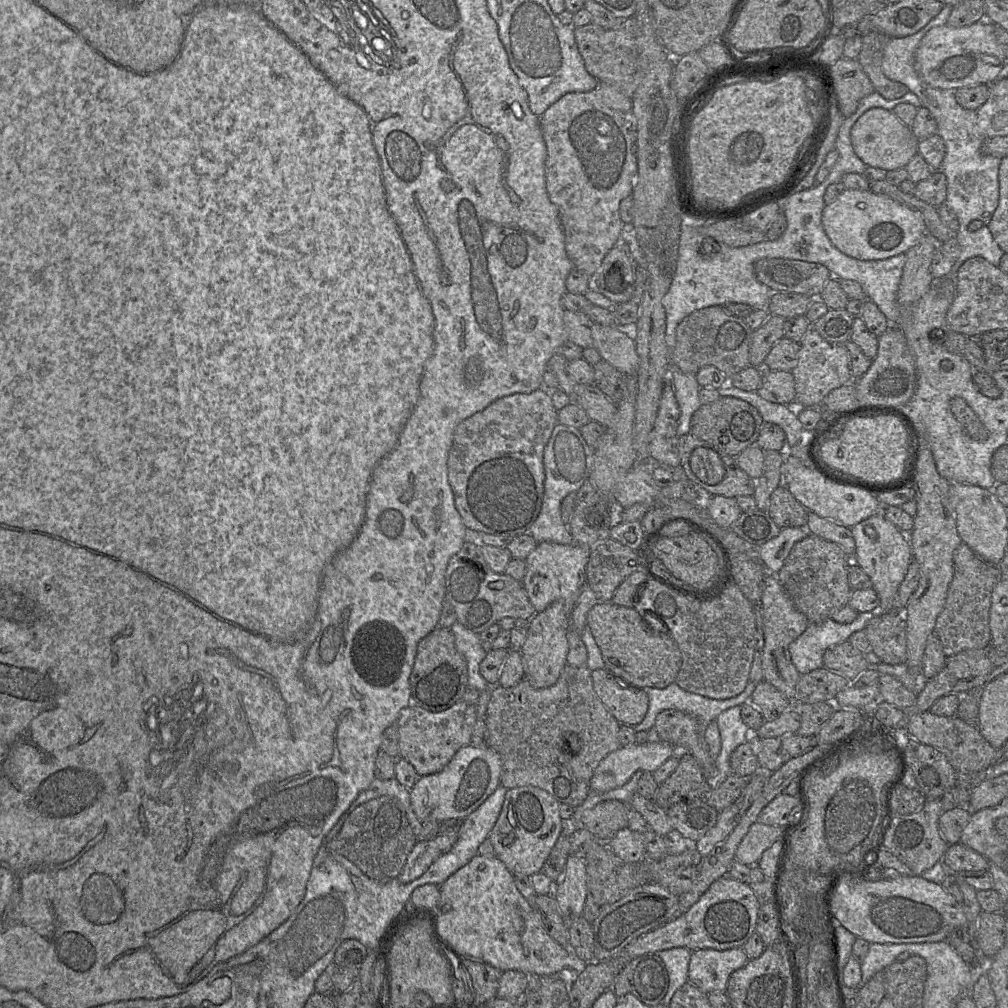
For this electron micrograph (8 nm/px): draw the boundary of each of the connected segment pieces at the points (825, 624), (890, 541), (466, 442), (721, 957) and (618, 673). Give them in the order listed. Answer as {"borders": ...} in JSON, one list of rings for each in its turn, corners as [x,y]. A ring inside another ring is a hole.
{"borders":[[[[875,612],[858,613],[851,623],[839,623],[828,618],[821,623],[809,623],[807,629],[789,645],[792,662],[800,675],[823,666],[826,650],[847,641],[854,632],[865,629]]],[[[876,513],[850,529],[856,544],[852,561],[859,565],[870,577],[872,587],[880,599],[878,611],[897,611],[893,610],[893,600],[913,559],[912,547],[907,533],[903,533],[895,524],[886,519],[883,513]],[[866,525],[871,525],[875,529],[875,532],[877,532],[876,539],[865,534],[864,527]]],[[[537,389],[531,393],[515,393],[501,397],[482,411],[473,414],[457,425],[447,460],[448,480],[454,495],[455,507],[467,528],[492,535],[521,535],[528,533],[541,510],[545,488],[544,450],[557,424],[558,410],[554,407],[550,394]]],[[[740,947],[722,951],[697,949],[689,961],[688,981],[705,994],[725,992],[730,975],[748,960]]],[[[598,602],[587,615],[587,625],[599,646],[605,668],[626,684],[636,688],[664,689],[675,682],[682,665],[681,652],[673,638],[665,634],[664,628],[657,627],[658,632],[651,630],[634,607],[619,606],[613,602]]]]}

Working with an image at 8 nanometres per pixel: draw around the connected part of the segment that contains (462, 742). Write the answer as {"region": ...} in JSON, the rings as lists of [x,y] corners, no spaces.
{"region":[[[459,702],[441,712],[408,706],[400,711],[396,722],[400,757],[408,761],[420,777],[438,773],[459,749],[471,743],[473,726],[477,720],[476,704]]]}

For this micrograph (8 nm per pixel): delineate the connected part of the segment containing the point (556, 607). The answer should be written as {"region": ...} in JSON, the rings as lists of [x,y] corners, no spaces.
{"region":[[[555,601],[545,610],[535,613],[529,620],[528,634],[520,651],[524,661],[525,679],[535,688],[554,685],[567,665],[569,651],[568,630],[570,607],[564,601]]]}

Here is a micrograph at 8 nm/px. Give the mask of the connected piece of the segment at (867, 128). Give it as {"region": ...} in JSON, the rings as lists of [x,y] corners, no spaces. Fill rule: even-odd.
{"region":[[[880,107],[870,108],[855,122],[850,131],[851,144],[855,154],[867,165],[886,171],[906,167],[918,153],[919,140],[911,127],[904,124],[892,110]]]}

